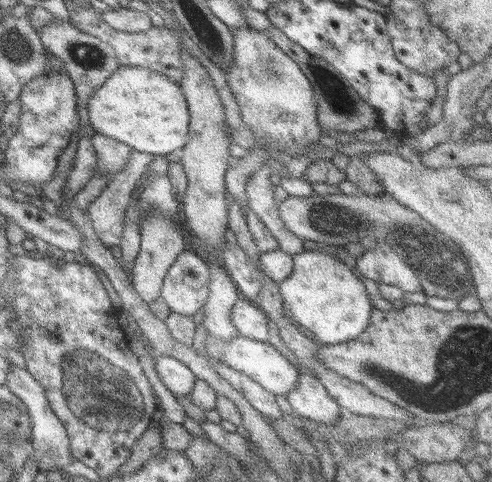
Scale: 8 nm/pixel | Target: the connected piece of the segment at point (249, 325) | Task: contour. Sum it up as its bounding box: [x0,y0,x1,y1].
[229,299,267,341]

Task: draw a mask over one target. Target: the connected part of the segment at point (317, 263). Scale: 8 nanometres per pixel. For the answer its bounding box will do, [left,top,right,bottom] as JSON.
[277,250,373,346]

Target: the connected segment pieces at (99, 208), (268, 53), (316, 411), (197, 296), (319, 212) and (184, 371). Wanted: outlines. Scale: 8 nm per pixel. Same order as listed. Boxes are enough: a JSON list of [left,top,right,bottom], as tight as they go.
[[87,151,154,247],[224,28,321,156],[285,373,342,424],[159,250,209,317],[278,192,473,302],[154,356,196,398]]

